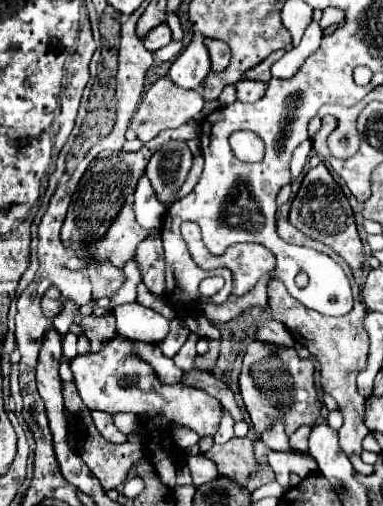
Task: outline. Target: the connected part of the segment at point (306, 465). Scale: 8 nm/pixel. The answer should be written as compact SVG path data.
M271 451L269 453L269 465L275 471L275 479L281 487L289 487L289 475L297 473L299 477L307 477L309 473L317 471L317 463L313 457L305 453L279 453Z

